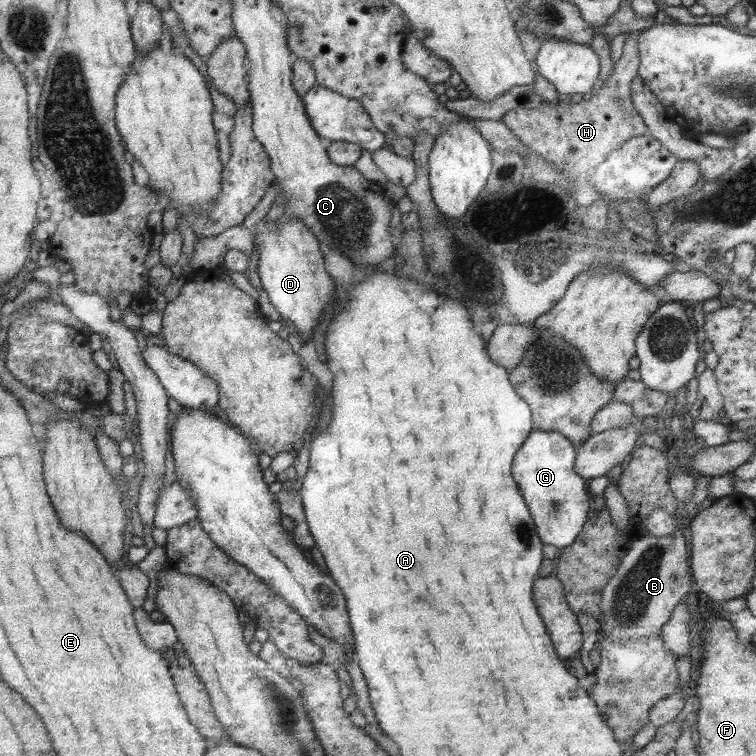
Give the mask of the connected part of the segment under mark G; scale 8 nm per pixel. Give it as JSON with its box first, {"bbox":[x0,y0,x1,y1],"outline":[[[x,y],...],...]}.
{"bbox":[512,430,589,548],"outline":[[[532,430],[525,439],[521,452],[517,452],[517,464],[512,464],[512,476],[517,476],[517,488],[525,492],[525,504],[529,504],[536,532],[545,544],[565,548],[576,540],[589,512],[589,498],[585,480],[573,468],[576,449],[561,433]]]}

